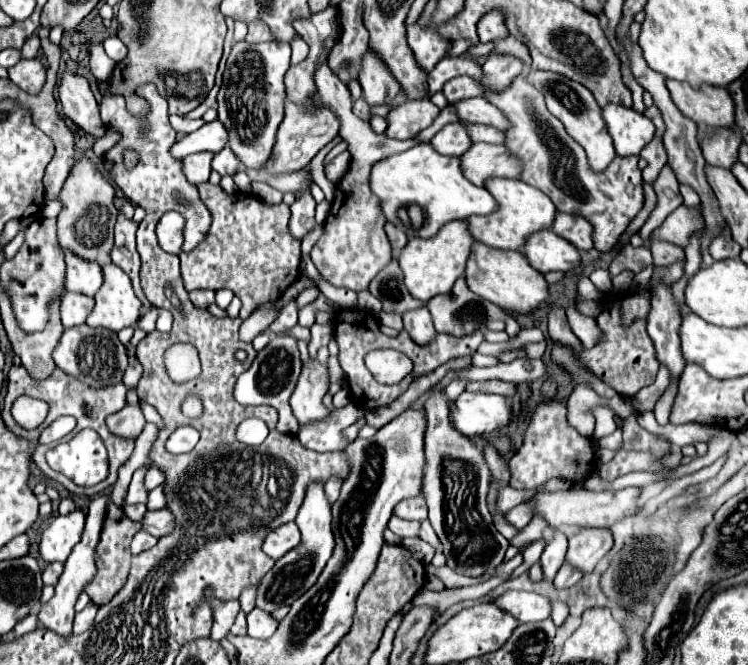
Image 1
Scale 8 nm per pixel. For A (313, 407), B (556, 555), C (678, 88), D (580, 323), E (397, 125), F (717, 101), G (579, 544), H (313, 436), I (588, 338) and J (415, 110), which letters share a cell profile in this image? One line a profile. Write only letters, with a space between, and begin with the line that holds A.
A
B
C F
D I
E J
G
H

